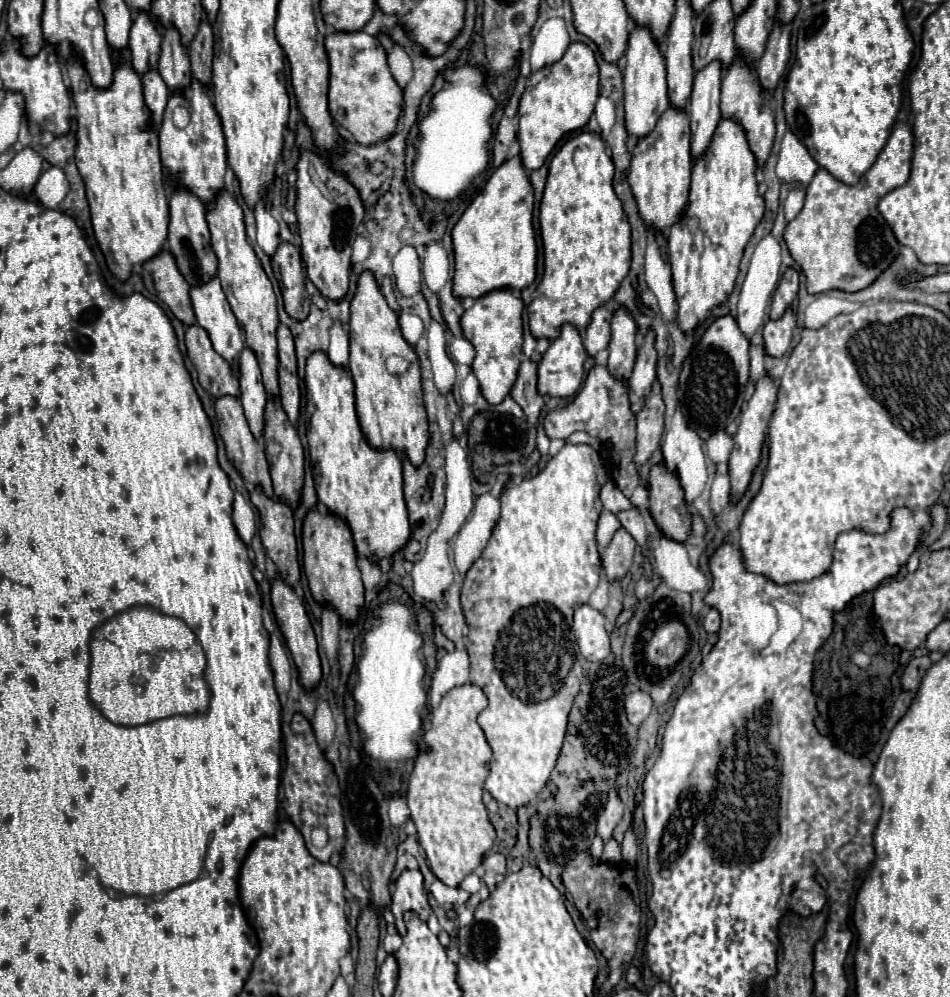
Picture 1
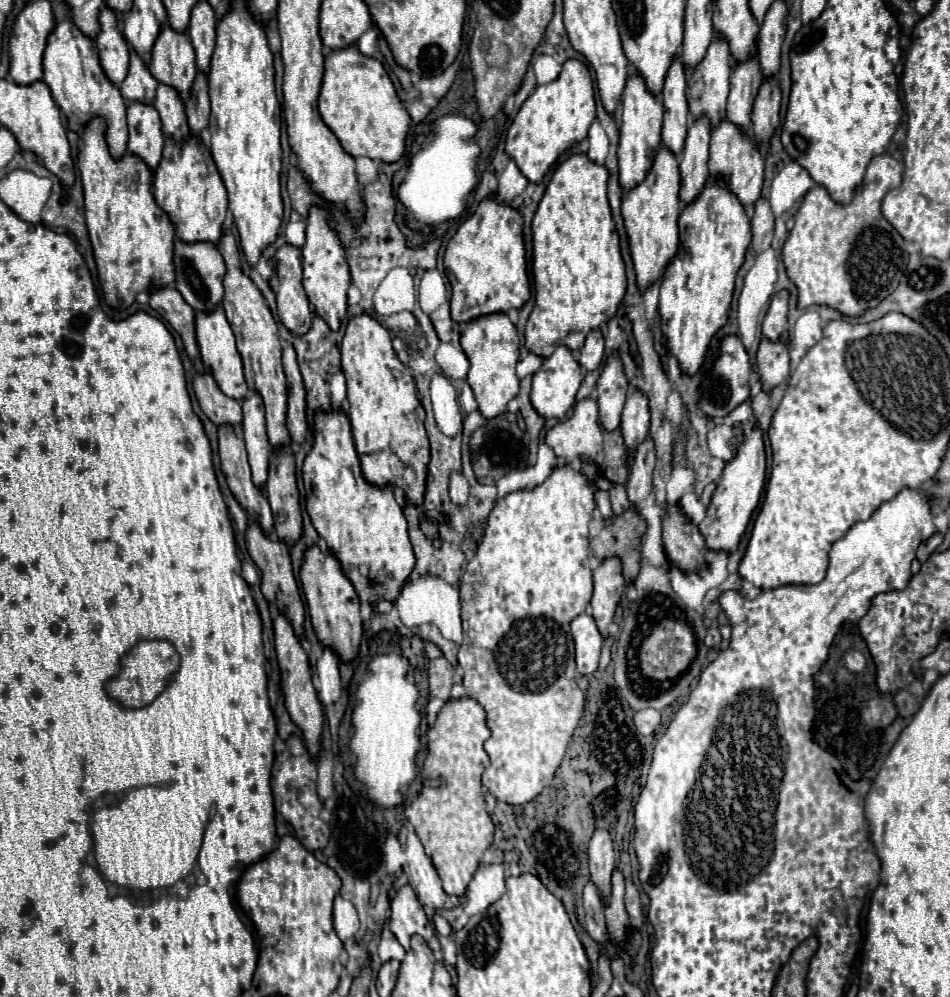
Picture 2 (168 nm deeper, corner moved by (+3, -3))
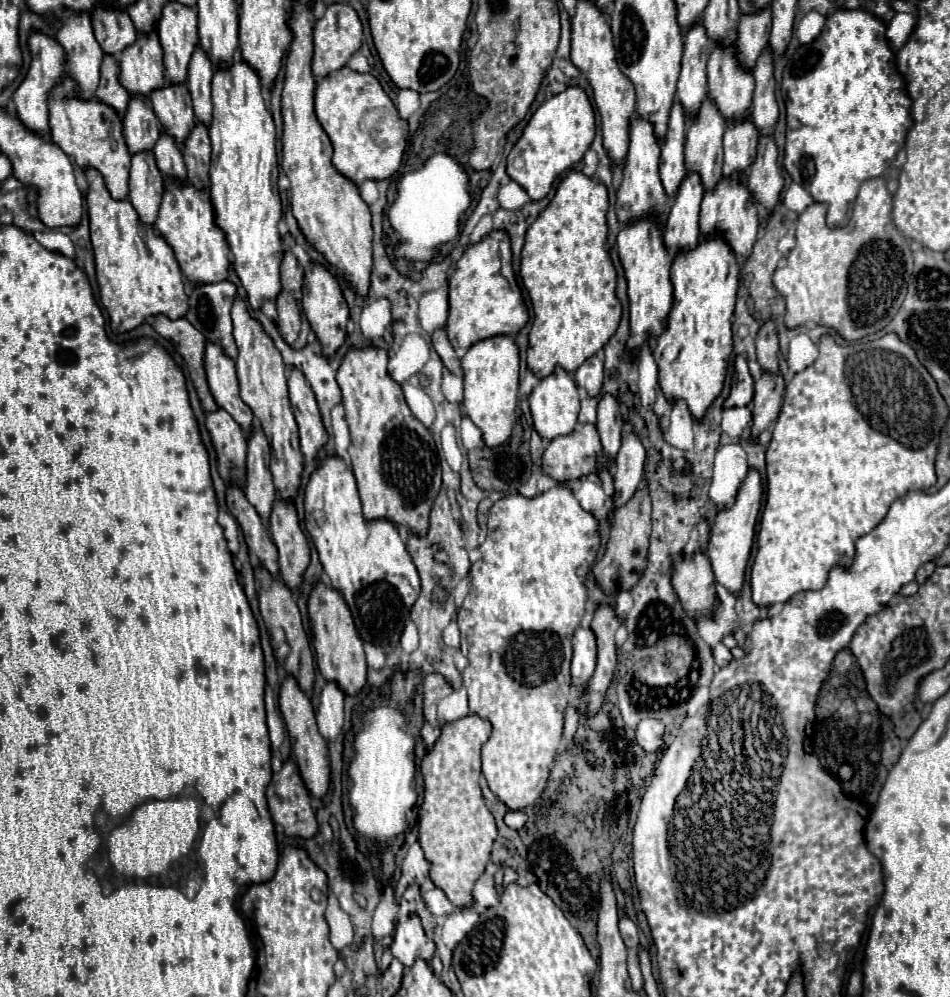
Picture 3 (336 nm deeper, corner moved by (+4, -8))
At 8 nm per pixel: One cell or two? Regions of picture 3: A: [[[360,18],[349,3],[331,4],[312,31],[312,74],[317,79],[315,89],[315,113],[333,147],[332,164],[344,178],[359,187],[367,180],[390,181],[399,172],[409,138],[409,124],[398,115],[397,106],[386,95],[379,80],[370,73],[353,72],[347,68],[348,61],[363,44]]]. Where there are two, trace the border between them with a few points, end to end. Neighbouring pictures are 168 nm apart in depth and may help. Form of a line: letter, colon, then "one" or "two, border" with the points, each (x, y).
A: two, border (346, 67), (341, 67), (318, 80)

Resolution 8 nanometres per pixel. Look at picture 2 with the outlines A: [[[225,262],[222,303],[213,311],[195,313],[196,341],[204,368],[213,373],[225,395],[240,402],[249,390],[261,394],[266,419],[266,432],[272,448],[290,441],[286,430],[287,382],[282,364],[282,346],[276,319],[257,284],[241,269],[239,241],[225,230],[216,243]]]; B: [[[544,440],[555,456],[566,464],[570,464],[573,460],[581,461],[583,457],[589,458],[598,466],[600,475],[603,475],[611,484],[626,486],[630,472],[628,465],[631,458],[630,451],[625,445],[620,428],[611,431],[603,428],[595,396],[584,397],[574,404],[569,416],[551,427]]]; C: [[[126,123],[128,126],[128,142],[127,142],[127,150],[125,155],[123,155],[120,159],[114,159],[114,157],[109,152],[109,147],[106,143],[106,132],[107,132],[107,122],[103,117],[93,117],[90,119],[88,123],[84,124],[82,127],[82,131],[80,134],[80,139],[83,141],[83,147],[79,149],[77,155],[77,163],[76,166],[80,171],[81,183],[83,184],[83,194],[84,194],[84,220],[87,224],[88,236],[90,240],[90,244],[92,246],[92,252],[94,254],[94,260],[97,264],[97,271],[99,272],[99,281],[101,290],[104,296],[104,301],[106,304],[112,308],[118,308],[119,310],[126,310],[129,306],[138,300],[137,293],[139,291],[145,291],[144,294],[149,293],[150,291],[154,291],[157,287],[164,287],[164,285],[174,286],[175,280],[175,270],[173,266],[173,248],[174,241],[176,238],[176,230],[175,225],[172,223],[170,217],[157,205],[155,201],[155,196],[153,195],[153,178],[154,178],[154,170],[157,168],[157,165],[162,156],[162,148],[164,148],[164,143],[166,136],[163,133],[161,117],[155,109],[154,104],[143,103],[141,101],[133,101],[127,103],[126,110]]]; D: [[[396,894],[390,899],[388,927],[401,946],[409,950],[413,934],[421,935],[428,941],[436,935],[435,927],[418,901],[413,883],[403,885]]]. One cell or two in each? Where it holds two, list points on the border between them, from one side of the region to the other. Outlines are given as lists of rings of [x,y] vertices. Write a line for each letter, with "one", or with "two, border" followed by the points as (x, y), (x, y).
A: two, border (220, 304), (230, 329), (234, 334), (236, 349), (241, 357), (245, 382), (250, 389)
B: one
C: two, border (127, 152), (139, 156), (153, 170)
D: one

